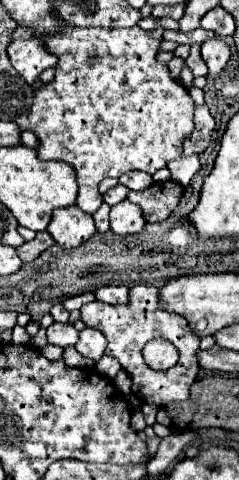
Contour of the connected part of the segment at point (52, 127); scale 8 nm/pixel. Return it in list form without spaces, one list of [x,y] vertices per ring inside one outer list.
[[[67,25],[67,29],[59,29],[59,33],[55,33],[55,37],[47,37],[45,47],[53,55],[57,55],[57,59],[59,59],[57,61],[57,67],[55,67],[55,79],[35,91],[33,107],[29,109],[27,115],[23,115],[23,117],[17,119],[17,125],[21,129],[33,131],[39,137],[39,141],[41,141],[39,143],[39,149],[37,149],[39,159],[45,159],[45,161],[63,161],[63,163],[67,163],[67,165],[71,165],[75,169],[75,173],[77,173],[77,185],[79,185],[77,207],[83,209],[85,213],[95,213],[99,209],[99,205],[103,203],[101,193],[99,193],[99,183],[105,177],[119,177],[119,175],[123,175],[127,171],[145,171],[145,173],[153,175],[155,171],[163,169],[171,159],[181,157],[183,139],[187,135],[191,135],[191,131],[193,131],[193,109],[195,109],[195,105],[193,105],[193,101],[189,97],[189,91],[179,81],[175,81],[169,75],[167,65],[155,61],[155,55],[159,51],[161,41],[163,41],[163,29],[143,31],[137,25],[135,27],[129,27],[129,29],[123,29],[123,27],[121,29],[109,29],[109,27],[71,27],[71,25]]]

